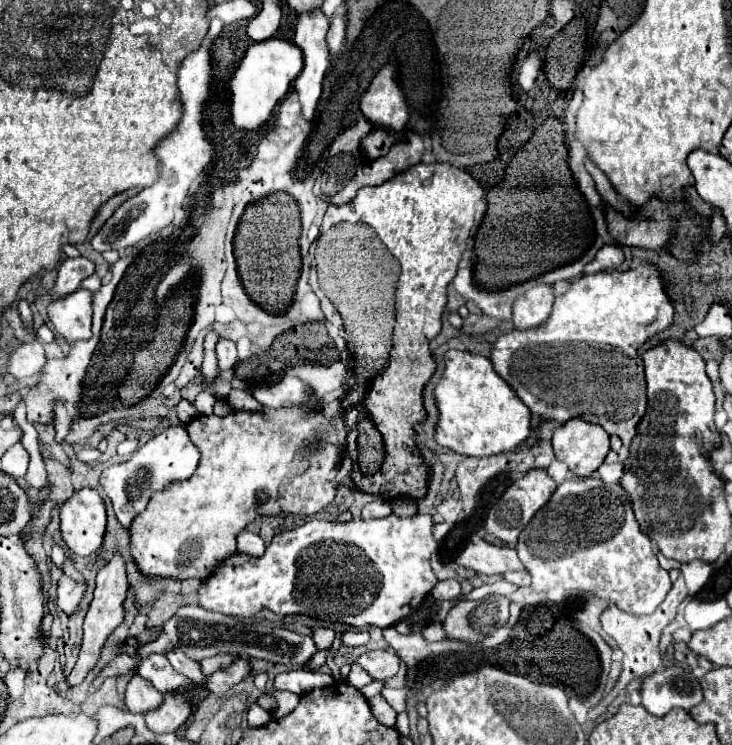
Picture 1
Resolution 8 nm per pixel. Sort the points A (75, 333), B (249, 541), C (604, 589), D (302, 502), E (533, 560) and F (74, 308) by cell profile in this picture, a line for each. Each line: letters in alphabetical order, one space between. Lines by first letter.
A F
B
C E
D

